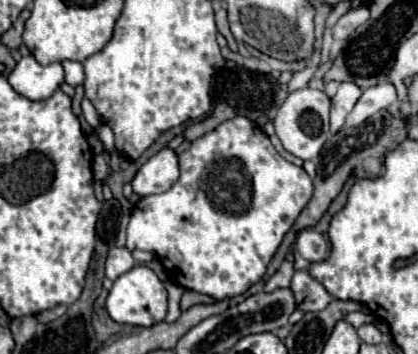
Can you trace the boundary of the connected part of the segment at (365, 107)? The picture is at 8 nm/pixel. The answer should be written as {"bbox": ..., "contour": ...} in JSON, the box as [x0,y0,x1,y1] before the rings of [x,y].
{"bbox":[346,83,398,127],"contour":[[[384,83],[384,85],[372,87],[372,89],[364,89],[362,97],[358,99],[354,109],[346,117],[346,125],[348,127],[358,127],[368,117],[372,117],[376,111],[388,109],[396,99],[398,99],[396,97],[396,87],[392,83]]]}

